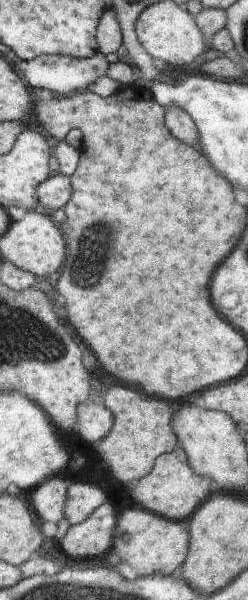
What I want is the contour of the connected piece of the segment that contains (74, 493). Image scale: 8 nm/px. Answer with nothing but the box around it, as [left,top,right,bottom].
[64,481,106,526]

